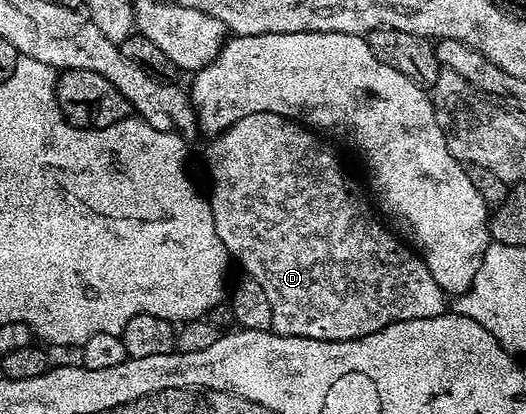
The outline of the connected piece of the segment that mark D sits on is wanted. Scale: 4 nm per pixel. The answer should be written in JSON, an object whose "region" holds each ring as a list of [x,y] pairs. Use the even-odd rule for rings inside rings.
{"region":[[[251,114],[242,116],[242,120],[238,120],[233,126],[226,128],[209,141],[212,143],[208,146],[208,178],[212,181],[210,201],[214,212],[214,228],[218,228],[218,240],[222,240],[229,255],[235,261],[236,258],[240,261],[240,266],[244,269],[243,273],[249,278],[258,280],[262,284],[262,288],[266,288],[266,296],[270,299],[270,308],[272,309],[272,330],[291,338],[341,342],[342,340],[370,336],[395,322],[426,320],[445,313],[445,292],[442,288],[438,288],[438,280],[434,280],[434,276],[430,276],[430,268],[426,268],[423,257],[411,245],[403,246],[383,226],[385,223],[374,213],[373,203],[370,201],[365,187],[363,190],[344,171],[339,156],[323,140],[325,141],[319,133],[313,132],[309,127],[293,119],[283,118],[277,114]]]}

